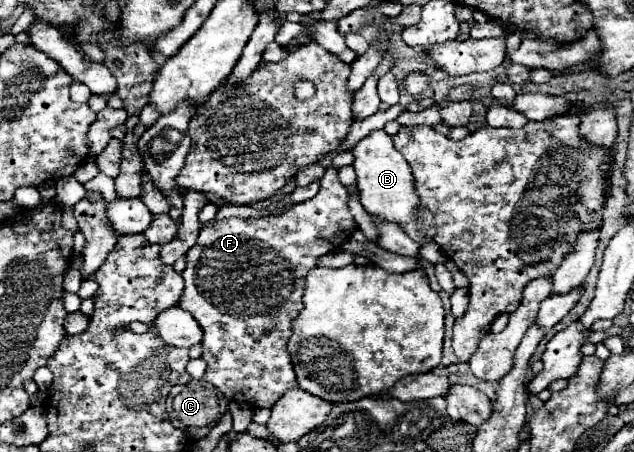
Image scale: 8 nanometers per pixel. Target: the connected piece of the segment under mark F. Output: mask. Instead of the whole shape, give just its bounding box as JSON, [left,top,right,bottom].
[180,167,358,407]

